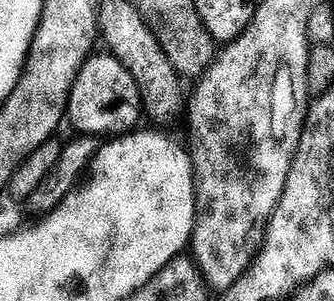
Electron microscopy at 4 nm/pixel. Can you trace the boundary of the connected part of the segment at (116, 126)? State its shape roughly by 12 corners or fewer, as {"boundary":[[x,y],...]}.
{"boundary":[[90,56],[69,92],[81,135],[131,134],[143,121],[135,79]]}

